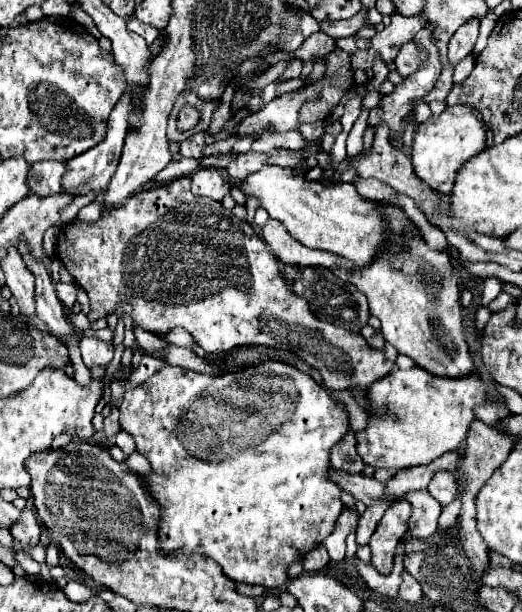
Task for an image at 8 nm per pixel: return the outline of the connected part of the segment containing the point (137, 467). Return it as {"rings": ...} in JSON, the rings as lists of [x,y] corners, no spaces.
{"rings":[[[133,452],[127,458],[127,466],[129,466],[129,470],[133,470],[133,472],[137,472],[141,476],[151,474],[151,464],[147,464],[147,458],[143,458],[143,454],[139,454],[139,452]]]}

